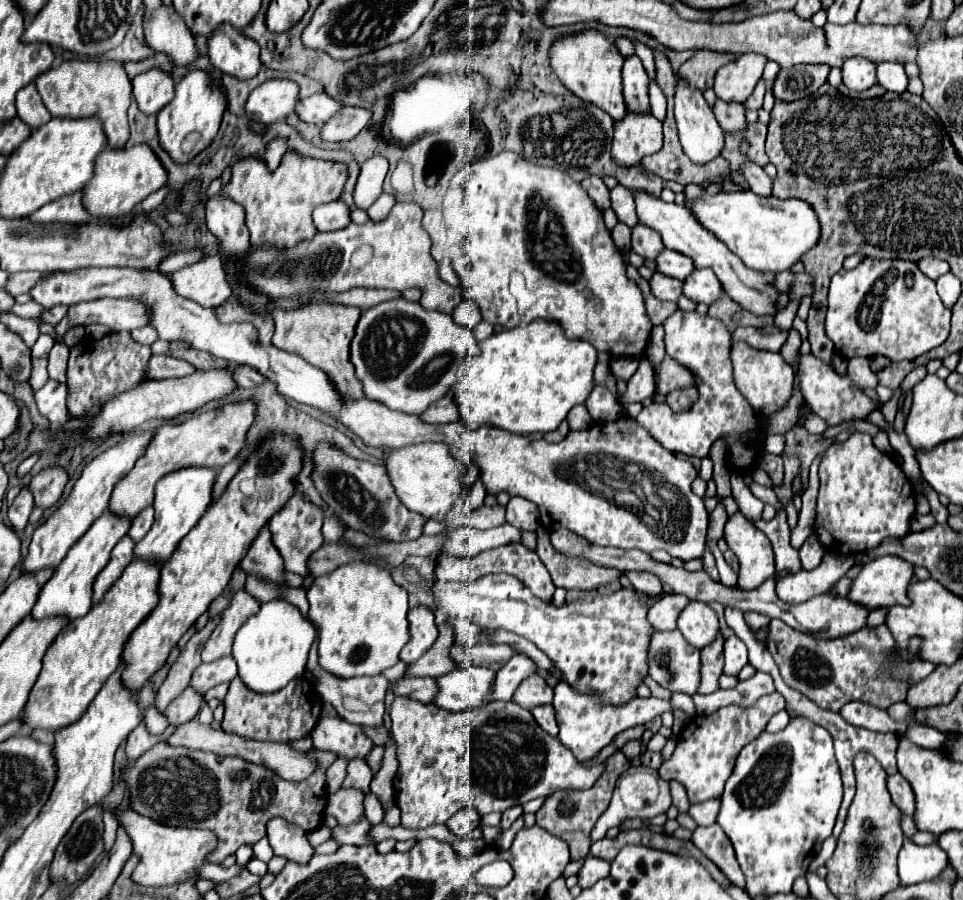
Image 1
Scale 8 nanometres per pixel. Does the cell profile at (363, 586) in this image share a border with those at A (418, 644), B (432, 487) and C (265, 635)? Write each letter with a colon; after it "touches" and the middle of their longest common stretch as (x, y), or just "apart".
A: touches (408, 633)
B: apart
C: touches (315, 624)

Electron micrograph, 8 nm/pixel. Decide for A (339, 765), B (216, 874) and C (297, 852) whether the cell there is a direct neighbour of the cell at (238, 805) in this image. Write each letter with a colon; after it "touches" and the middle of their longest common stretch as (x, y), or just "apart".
A: touches (325, 775)
B: touches (215, 863)
C: touches (286, 821)

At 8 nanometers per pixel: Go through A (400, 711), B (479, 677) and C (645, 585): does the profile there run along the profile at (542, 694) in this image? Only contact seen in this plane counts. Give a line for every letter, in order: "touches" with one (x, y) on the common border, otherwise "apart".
A: touches (521, 705)
B: apart
C: apart

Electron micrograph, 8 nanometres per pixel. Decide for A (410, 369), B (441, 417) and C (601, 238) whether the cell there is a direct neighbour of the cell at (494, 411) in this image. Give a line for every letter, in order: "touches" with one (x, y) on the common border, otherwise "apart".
A: touches (461, 374)
B: touches (456, 405)
C: touches (559, 324)

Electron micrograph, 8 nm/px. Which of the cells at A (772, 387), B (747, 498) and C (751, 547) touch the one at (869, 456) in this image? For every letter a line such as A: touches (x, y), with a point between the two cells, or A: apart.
A: apart
B: apart
C: apart

